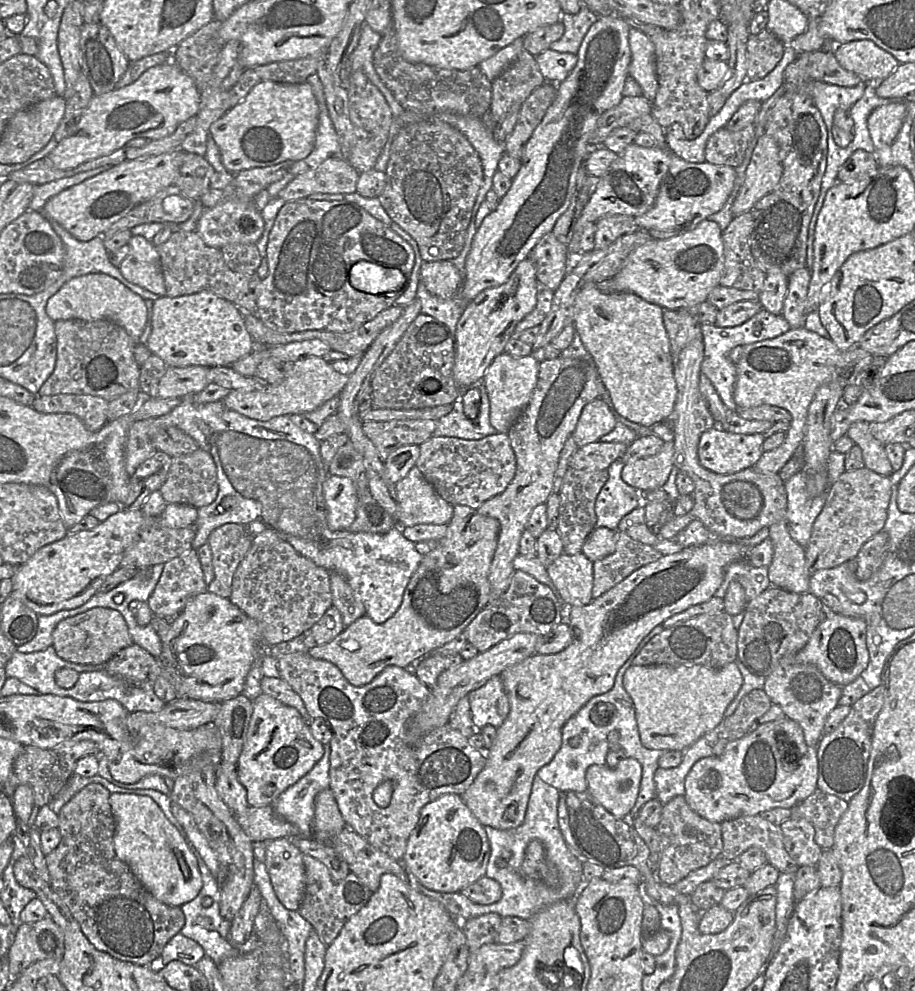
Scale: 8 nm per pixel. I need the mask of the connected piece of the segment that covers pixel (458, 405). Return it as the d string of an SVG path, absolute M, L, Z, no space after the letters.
M480 383L479 412L473 423L465 416L461 398L452 404L452 411L437 421L433 432L436 437L456 437L465 440L480 440L499 432L490 424L490 403L485 387Z

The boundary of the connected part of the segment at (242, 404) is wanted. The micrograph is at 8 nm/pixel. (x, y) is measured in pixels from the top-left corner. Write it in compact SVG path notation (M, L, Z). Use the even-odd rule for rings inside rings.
M309 357L293 363L285 379L278 385L266 385L251 391L230 390L222 400L225 406L250 419L268 421L277 416L305 414L339 396L350 376L335 371L325 358Z

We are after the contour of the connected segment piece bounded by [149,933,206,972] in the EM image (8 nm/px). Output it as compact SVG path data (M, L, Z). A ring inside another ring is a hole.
M175 935L165 946L161 957L155 959L149 966L159 972L172 961L180 961L196 968L196 964L204 957L205 951L196 941L183 936Z

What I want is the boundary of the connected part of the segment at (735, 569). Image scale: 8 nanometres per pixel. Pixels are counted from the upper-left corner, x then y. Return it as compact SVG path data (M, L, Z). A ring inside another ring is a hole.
M745 560L736 561L728 566L724 580L716 590L714 596L724 598L731 582L742 585L747 602L751 601L771 586L768 577L768 567L754 567Z

